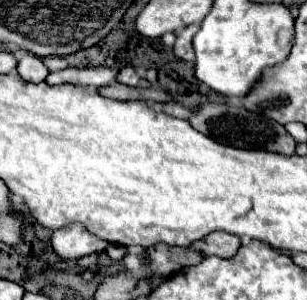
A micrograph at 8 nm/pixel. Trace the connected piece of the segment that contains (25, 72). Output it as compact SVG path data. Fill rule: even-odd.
M27 54L27 56L17 64L17 72L19 72L19 76L21 76L23 80L35 82L35 84L43 82L43 80L47 78L47 74L49 74L49 70L47 70L47 66L43 64L43 60L41 60L39 56L35 56L35 54Z

